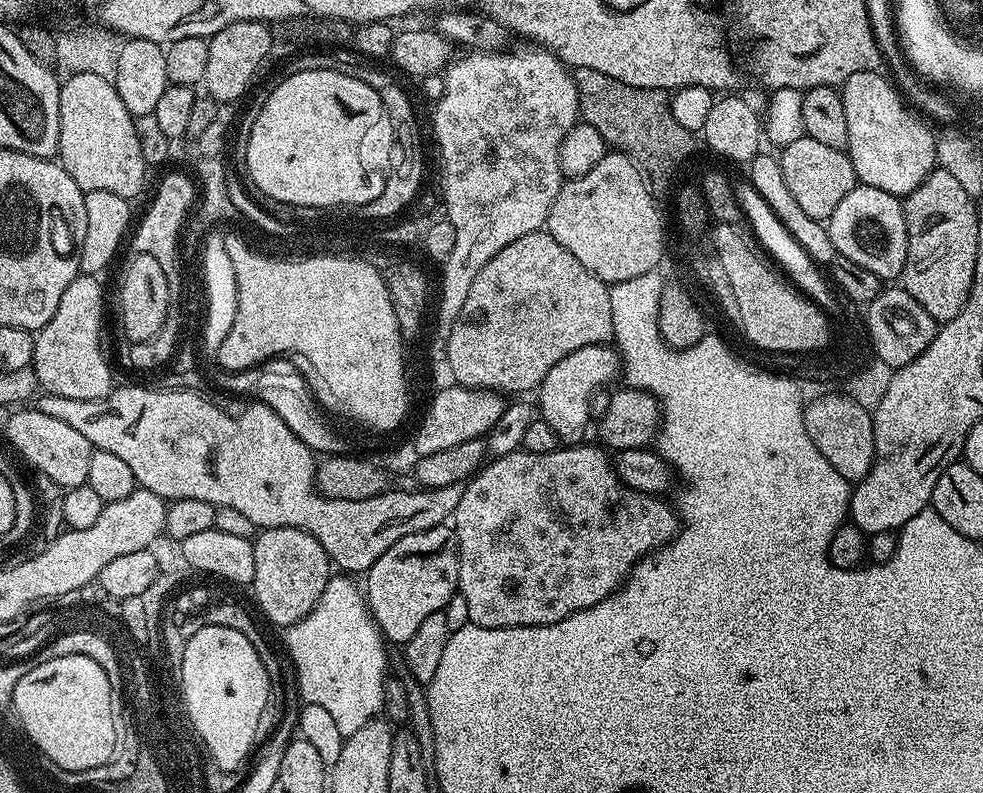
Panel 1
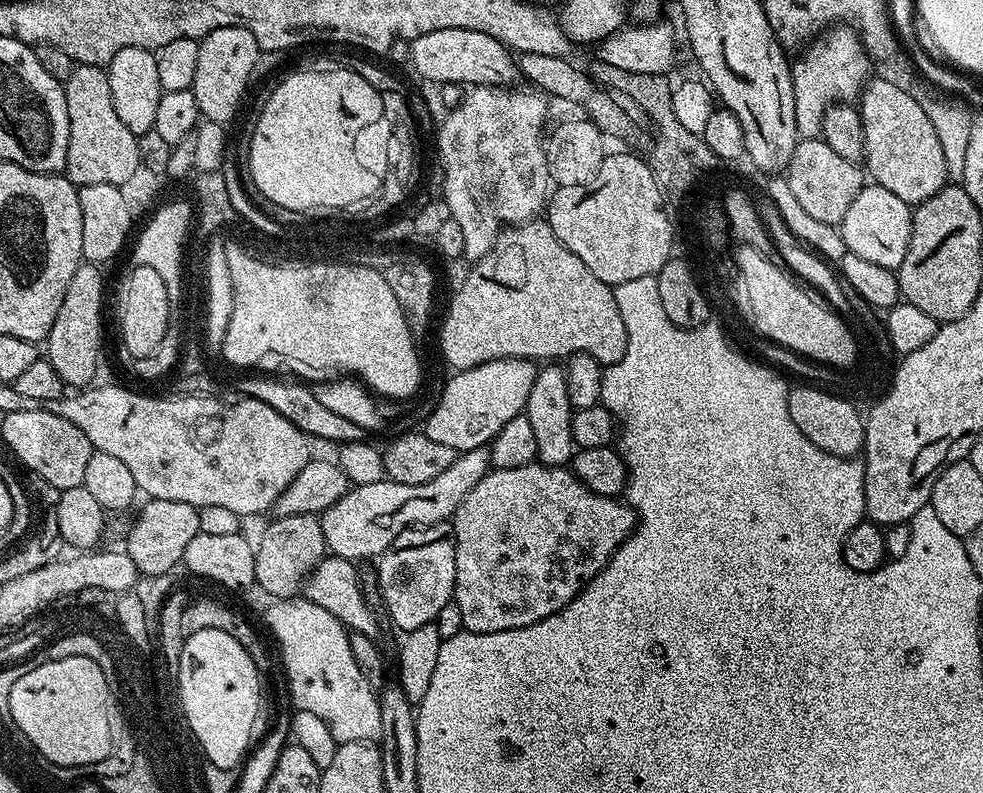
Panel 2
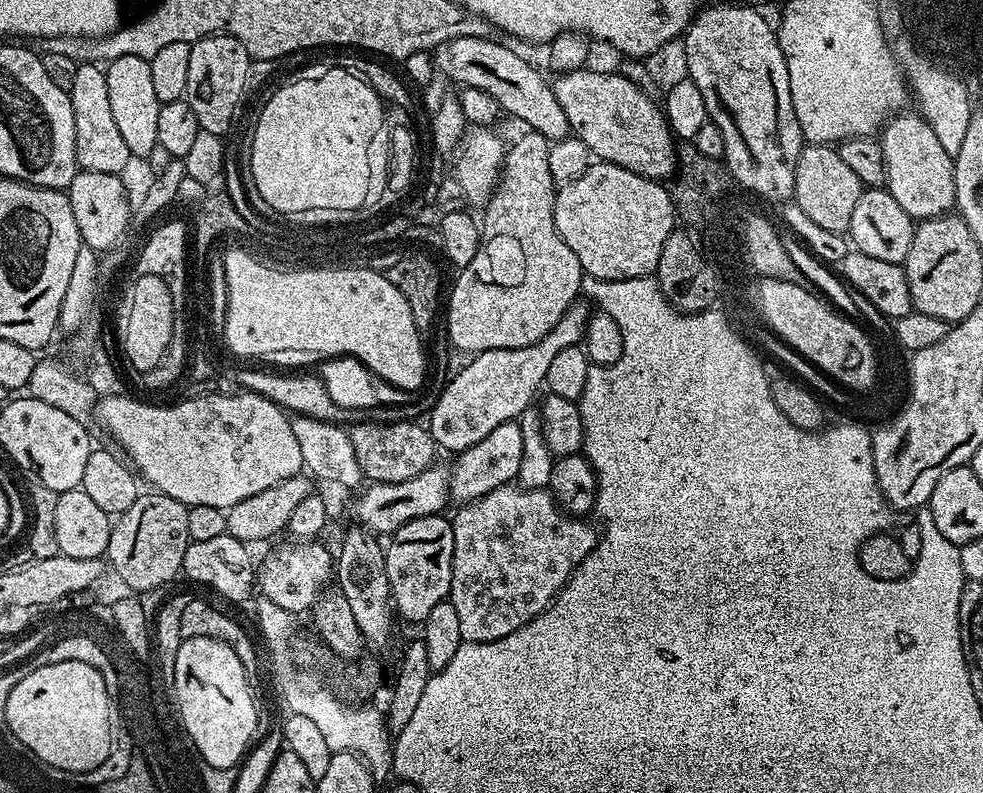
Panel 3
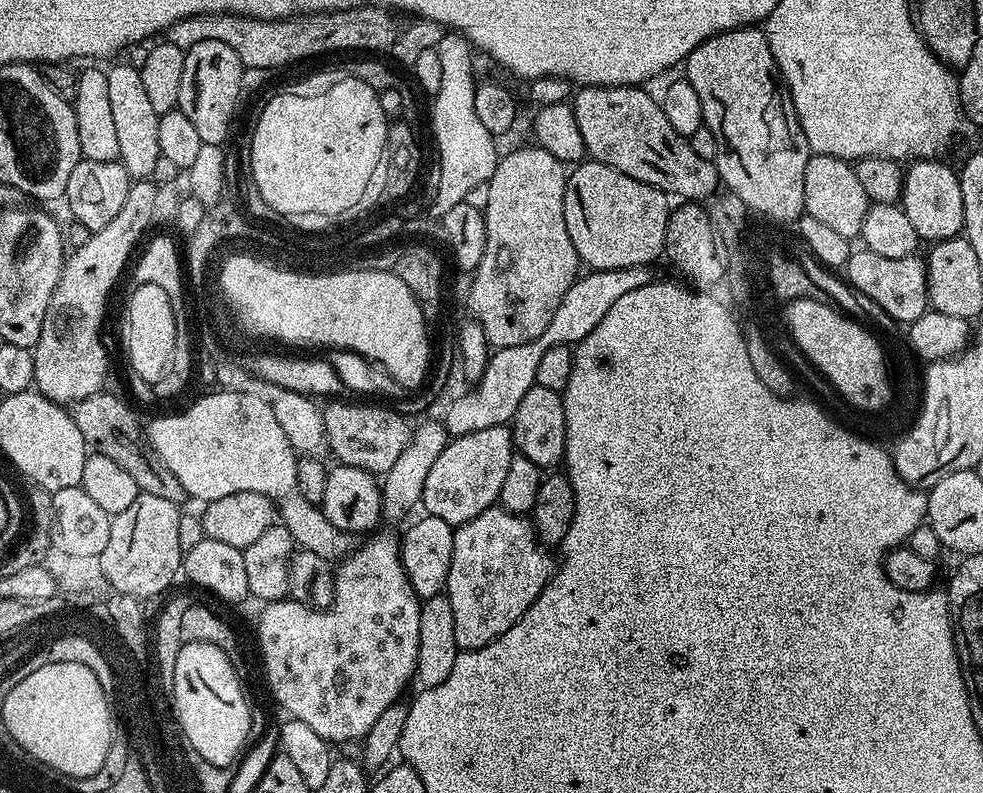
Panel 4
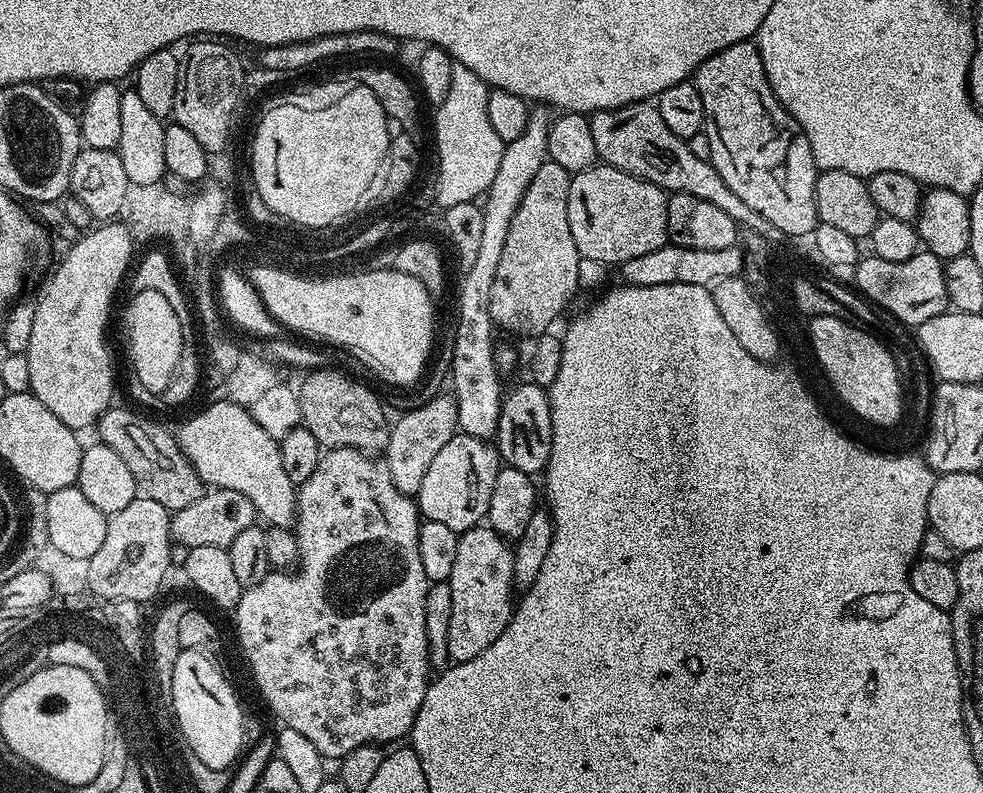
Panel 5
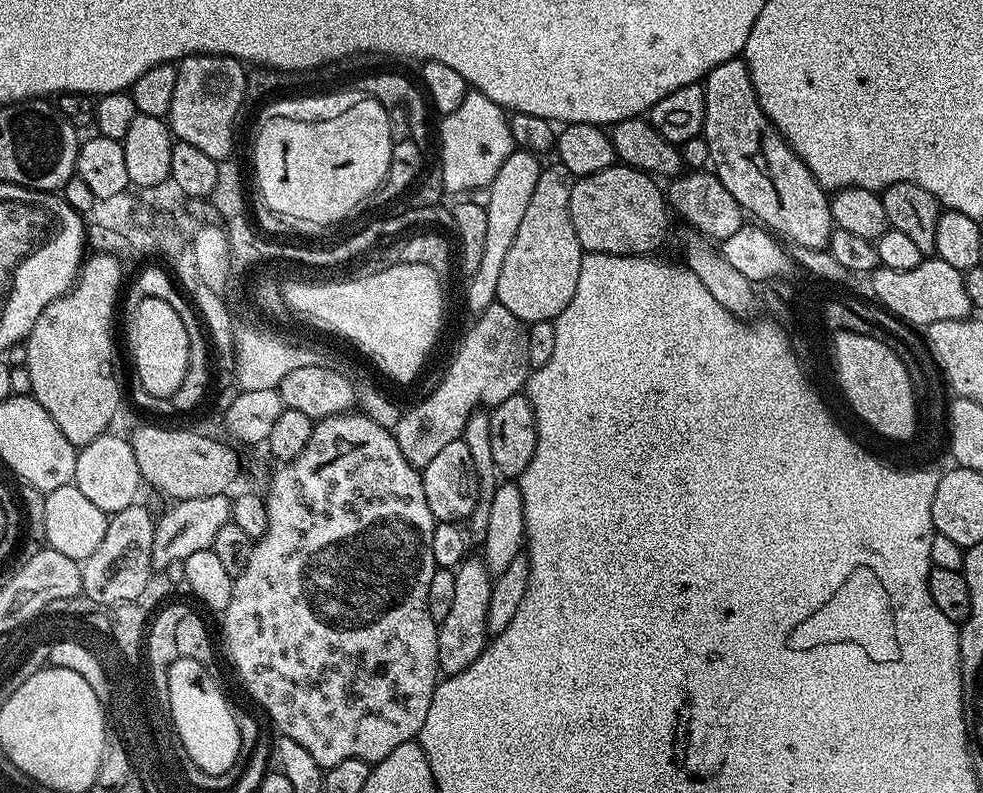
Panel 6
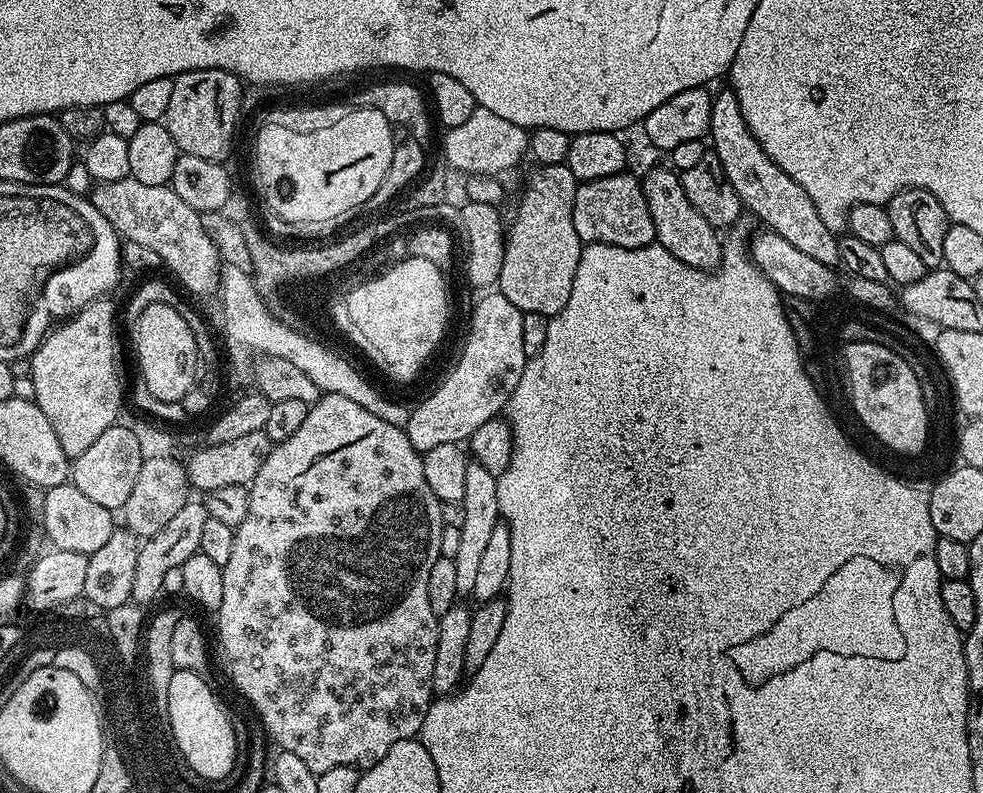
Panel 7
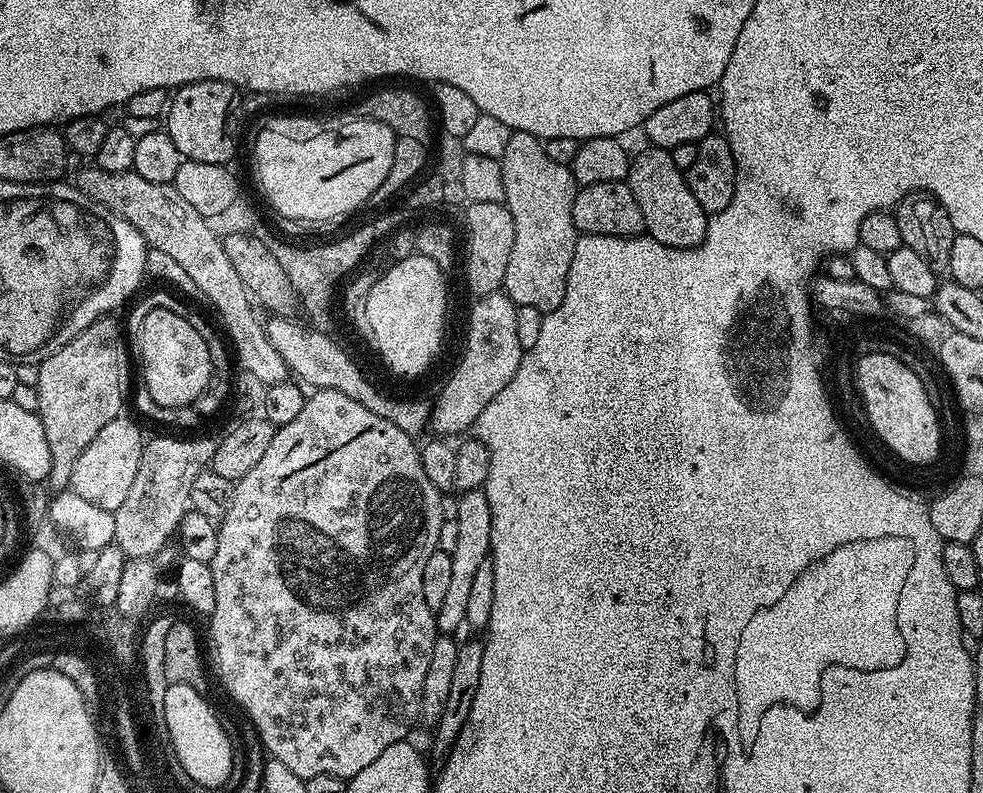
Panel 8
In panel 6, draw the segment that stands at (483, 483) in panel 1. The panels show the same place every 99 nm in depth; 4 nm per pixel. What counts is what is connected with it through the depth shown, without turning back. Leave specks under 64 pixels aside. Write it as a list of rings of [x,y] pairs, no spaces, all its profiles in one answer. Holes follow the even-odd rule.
[[[465,559],[459,568],[455,569],[454,599],[446,618],[439,621],[436,629],[438,638],[438,666],[445,677],[466,670],[478,659],[489,639],[488,607],[490,606],[490,590],[493,577],[485,566],[483,559]]]

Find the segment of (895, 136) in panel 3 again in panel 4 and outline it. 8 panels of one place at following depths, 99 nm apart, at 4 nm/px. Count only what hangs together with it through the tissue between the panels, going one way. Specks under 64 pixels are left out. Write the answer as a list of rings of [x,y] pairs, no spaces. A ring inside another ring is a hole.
[[[940,158],[917,160],[907,165],[904,174],[902,207],[921,241],[954,240],[965,231],[962,186],[957,169]]]

